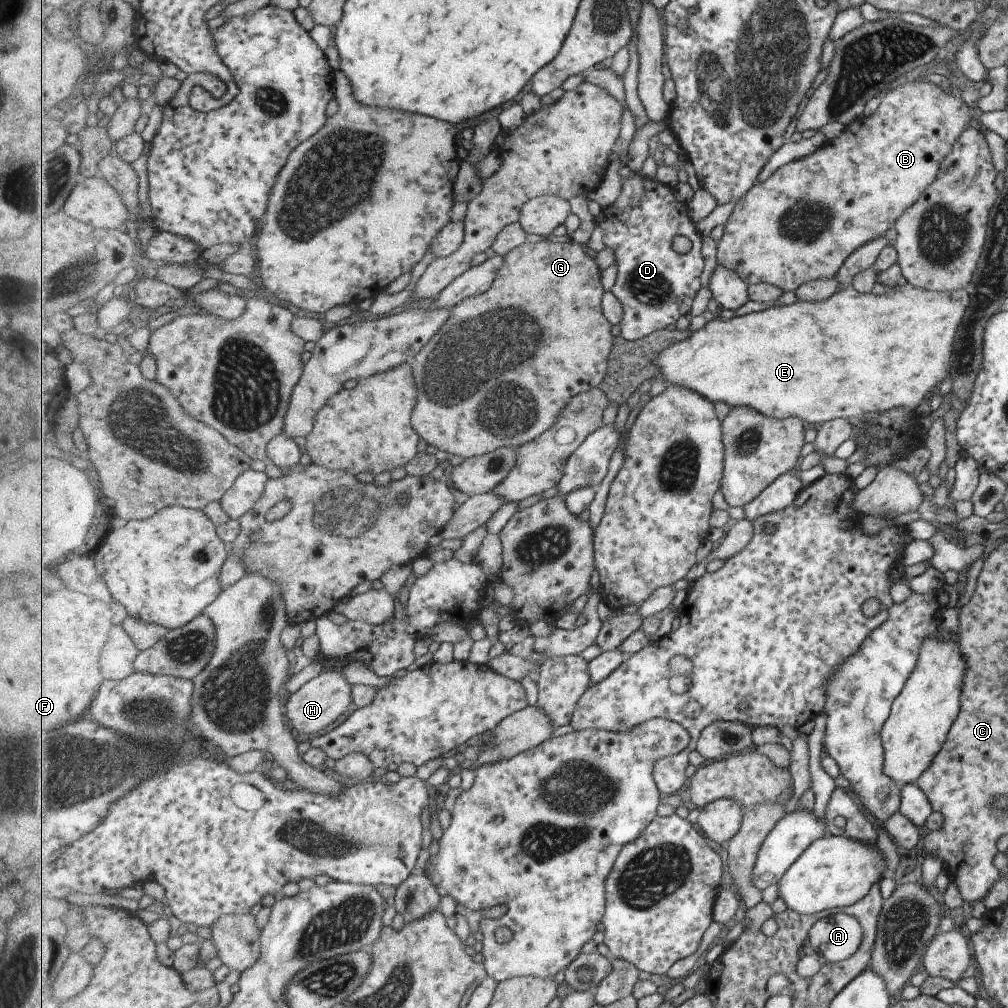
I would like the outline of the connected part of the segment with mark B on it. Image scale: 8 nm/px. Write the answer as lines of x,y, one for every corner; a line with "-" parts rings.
926,80
892,88
881,97
880,106
872,116
864,115
846,125
839,138
777,169
738,203
719,241
719,264
738,272
751,286
774,284
784,292
797,293
810,280
837,276
856,248
864,247
866,242
880,238
888,228
894,227
900,214
936,180
940,164
950,154
958,136
972,124
973,114
962,98

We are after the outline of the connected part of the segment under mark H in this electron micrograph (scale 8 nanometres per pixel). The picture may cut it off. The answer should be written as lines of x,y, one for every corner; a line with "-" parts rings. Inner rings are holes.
342,666
324,671
291,696
287,704
288,718
300,734
320,734
328,730
336,720
350,710
352,704
355,704
354,684
348,682
343,671

